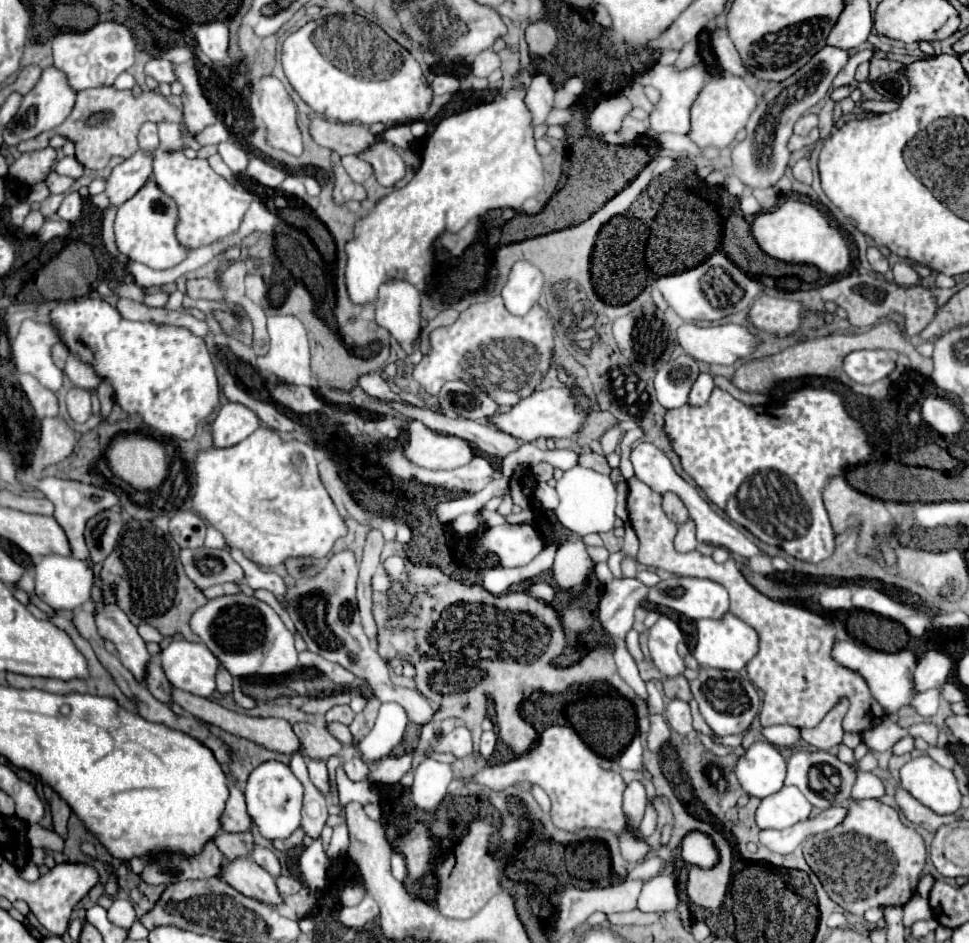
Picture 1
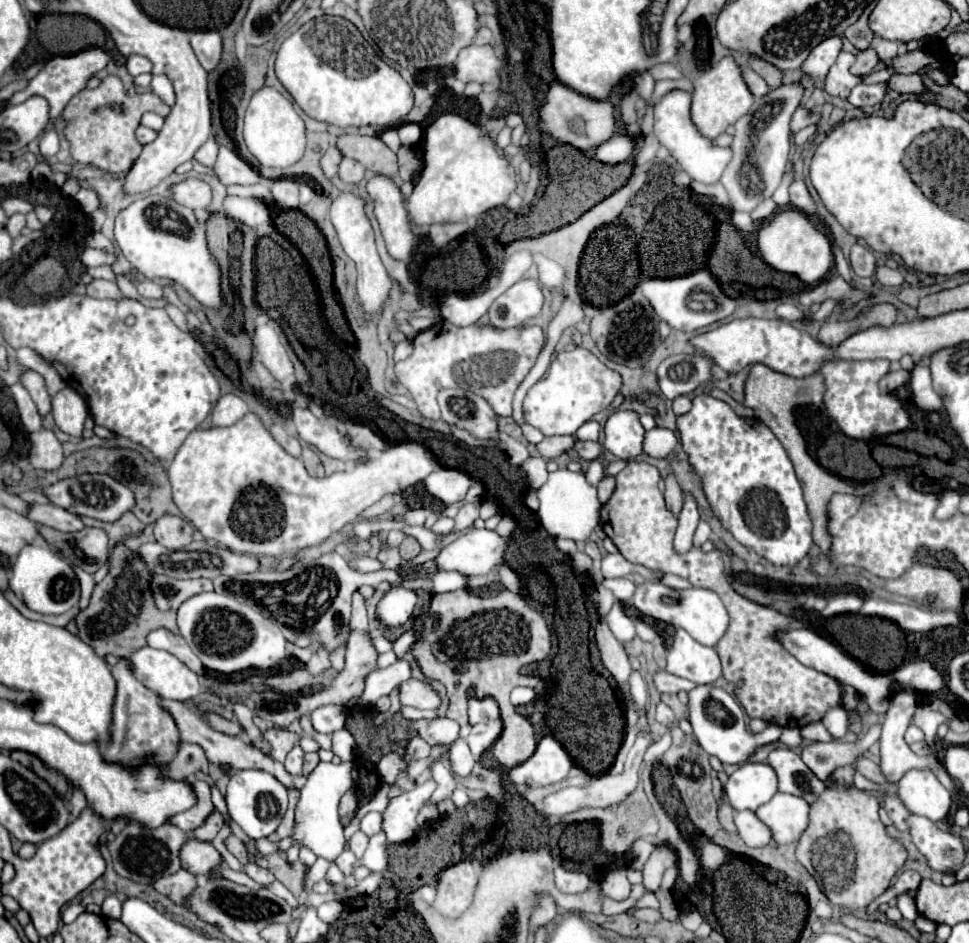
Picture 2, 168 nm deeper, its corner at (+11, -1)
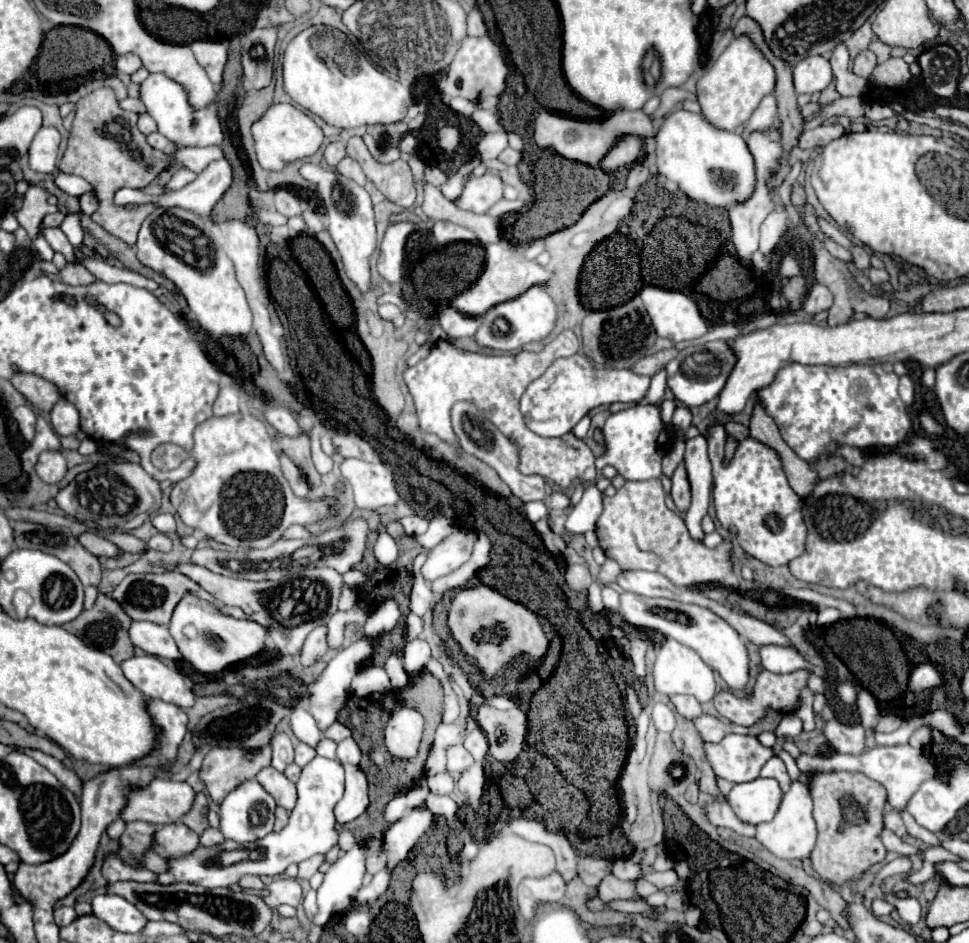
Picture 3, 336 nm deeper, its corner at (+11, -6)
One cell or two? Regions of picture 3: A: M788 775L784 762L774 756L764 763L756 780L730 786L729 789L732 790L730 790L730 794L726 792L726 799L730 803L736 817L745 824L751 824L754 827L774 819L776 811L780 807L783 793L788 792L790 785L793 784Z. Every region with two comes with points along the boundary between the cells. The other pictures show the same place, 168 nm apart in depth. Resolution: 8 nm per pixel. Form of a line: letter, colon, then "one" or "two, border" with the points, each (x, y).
A: two, border (759, 777), (775, 779), (782, 793)

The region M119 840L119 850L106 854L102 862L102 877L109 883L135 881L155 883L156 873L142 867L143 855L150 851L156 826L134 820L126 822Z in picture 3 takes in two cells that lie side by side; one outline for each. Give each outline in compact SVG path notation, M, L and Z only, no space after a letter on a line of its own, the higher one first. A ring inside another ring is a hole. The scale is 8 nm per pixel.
M134 820L126 822L126 827L119 840L118 854L128 865L141 867L143 855L150 851L153 831L156 826L149 822Z
M118 851L106 854L104 862L102 862L102 877L109 883L119 881L135 881L141 883L155 883L156 873L144 867L135 867L128 865L122 860Z

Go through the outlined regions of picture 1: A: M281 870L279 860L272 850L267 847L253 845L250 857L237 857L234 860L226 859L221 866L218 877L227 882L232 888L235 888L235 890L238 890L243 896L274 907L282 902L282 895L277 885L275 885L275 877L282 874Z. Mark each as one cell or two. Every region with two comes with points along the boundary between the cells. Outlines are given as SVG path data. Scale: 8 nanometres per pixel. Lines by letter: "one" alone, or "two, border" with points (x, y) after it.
A: two, border (250, 856), (262, 866), (274, 877)

